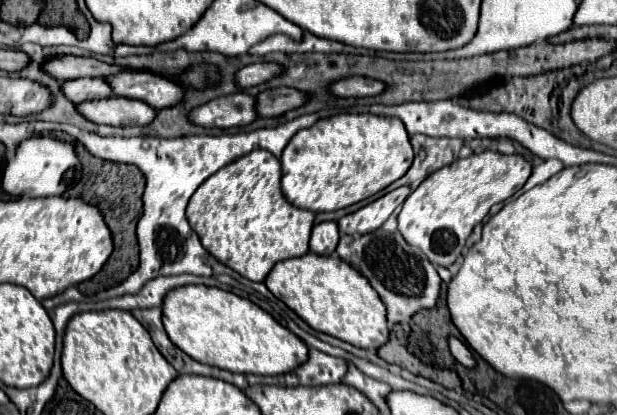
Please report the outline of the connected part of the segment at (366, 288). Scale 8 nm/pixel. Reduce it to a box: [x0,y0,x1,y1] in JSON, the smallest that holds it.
[265,252,389,350]

